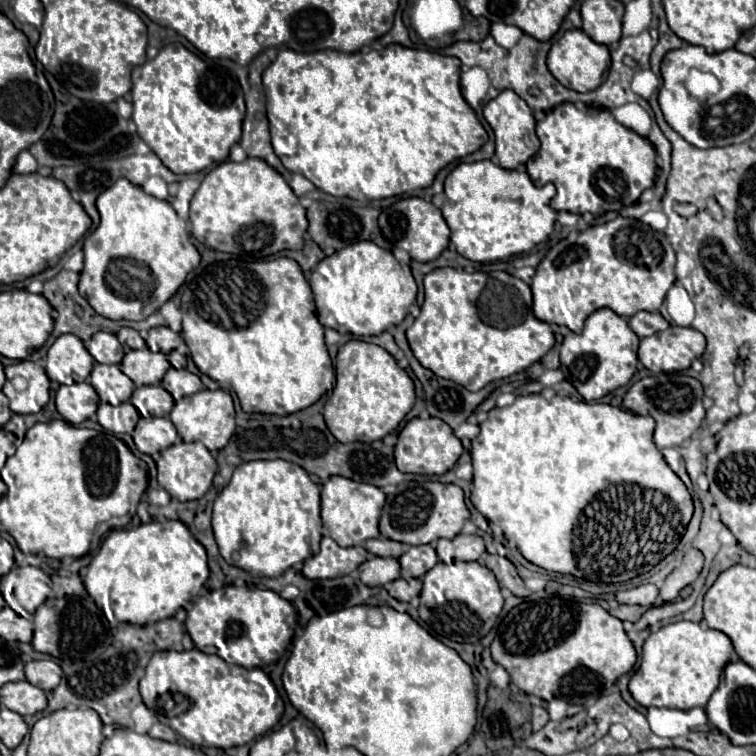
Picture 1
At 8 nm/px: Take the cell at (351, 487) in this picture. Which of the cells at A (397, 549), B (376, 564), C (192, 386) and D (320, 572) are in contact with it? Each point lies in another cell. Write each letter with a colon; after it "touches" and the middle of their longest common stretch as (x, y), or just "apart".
A: touches (372, 538)
B: apart
C: apart
D: touches (338, 544)

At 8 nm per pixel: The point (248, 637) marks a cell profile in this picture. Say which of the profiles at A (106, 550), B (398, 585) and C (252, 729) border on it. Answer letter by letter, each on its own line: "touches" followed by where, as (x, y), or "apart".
A: touches (195, 599)
B: apart
C: touches (218, 655)

